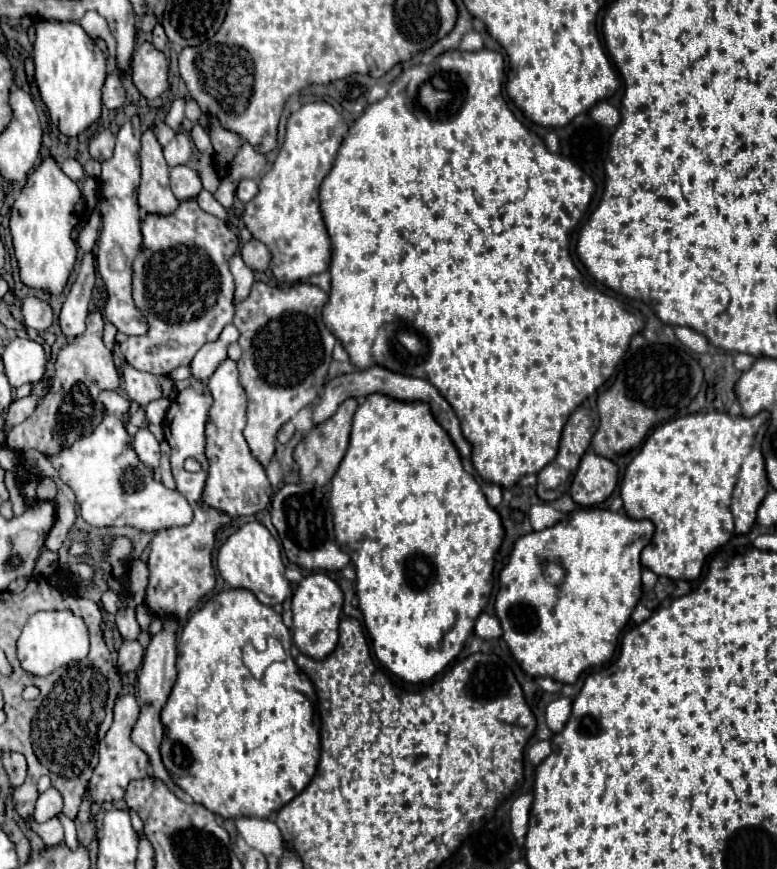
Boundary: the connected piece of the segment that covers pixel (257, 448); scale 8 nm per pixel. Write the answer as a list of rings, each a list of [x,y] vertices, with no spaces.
[[[256,282],[246,300],[236,304],[234,326],[240,330],[242,356],[238,360],[240,384],[248,398],[244,436],[254,456],[268,466],[274,456],[276,432],[300,408],[314,402],[322,390],[336,344],[334,334],[324,326],[322,308],[328,294],[318,286],[300,282],[282,290]]]

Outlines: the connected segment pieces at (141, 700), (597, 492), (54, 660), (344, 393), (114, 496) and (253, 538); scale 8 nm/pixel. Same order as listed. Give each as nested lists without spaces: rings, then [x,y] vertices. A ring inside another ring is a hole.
[[[174,616],[162,618],[162,630],[158,634],[152,636],[146,654],[144,654],[144,662],[142,668],[138,672],[138,704],[140,704],[140,716],[138,722],[132,730],[132,742],[142,748],[150,760],[150,776],[156,780],[162,780],[164,784],[172,784],[172,778],[168,774],[168,770],[164,768],[162,760],[160,760],[160,742],[164,736],[164,726],[160,722],[160,710],[168,700],[168,694],[176,682],[176,636],[180,630],[180,622]]]
[[[588,450],[570,484],[570,496],[580,506],[602,504],[618,484],[618,468],[612,460]]]
[[[70,610],[36,612],[34,616],[30,616],[18,640],[20,664],[28,674],[36,676],[48,676],[50,672],[68,662],[82,660],[86,654],[88,654],[88,628],[82,622],[82,618],[74,616]]]
[[[372,366],[368,370],[358,370],[354,374],[342,374],[342,376],[336,376],[334,380],[330,380],[326,386],[324,386],[324,394],[322,394],[322,400],[314,406],[314,422],[320,424],[324,422],[326,418],[330,418],[336,408],[346,400],[346,398],[360,398],[360,396],[370,396],[370,394],[386,394],[394,400],[400,400],[400,402],[426,402],[436,418],[436,422],[450,434],[454,446],[458,448],[458,452],[466,458],[470,458],[470,444],[464,440],[462,436],[462,430],[460,430],[460,422],[452,410],[452,406],[440,396],[440,392],[428,382],[428,380],[422,380],[422,378],[412,378],[412,376],[402,376],[402,374],[394,374],[382,366]]]
[[[104,414],[102,422],[76,442],[62,442],[60,452],[48,460],[60,480],[76,494],[80,516],[90,526],[132,526],[142,532],[158,532],[192,522],[192,508],[186,498],[154,478],[154,470],[144,466],[132,448],[124,420],[114,414]]]
[[[246,522],[234,534],[230,534],[218,550],[216,566],[220,576],[232,588],[246,588],[254,592],[254,596],[262,604],[274,606],[284,602],[292,594],[290,582],[284,578],[284,562],[282,562],[280,546],[274,540],[274,536],[268,532],[268,528],[260,522]]]

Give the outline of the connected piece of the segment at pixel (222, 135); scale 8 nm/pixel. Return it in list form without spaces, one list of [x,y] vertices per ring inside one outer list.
[[[212,118],[212,120],[214,120],[214,126],[210,128],[210,140],[214,146],[214,154],[216,154],[214,156],[216,164],[222,168],[222,166],[228,166],[230,160],[234,158],[234,154],[240,146],[240,138],[238,138],[238,134],[224,130],[216,118]]]

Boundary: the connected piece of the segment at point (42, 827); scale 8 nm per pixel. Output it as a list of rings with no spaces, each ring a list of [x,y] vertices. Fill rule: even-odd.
[[[30,818],[28,826],[44,840],[46,846],[56,846],[56,844],[60,844],[64,840],[64,828],[62,828],[58,818],[50,818],[44,824],[38,824],[34,818]]]

